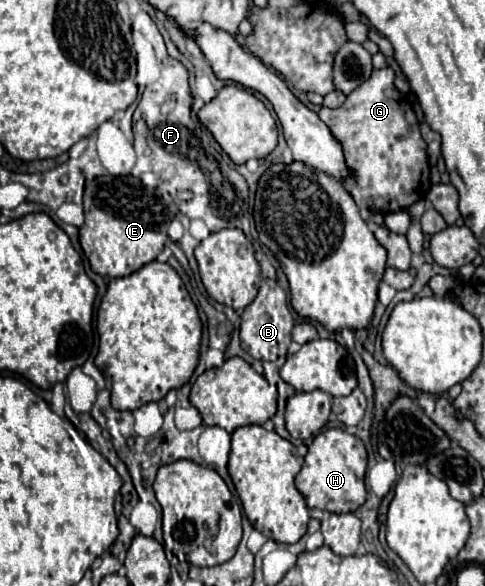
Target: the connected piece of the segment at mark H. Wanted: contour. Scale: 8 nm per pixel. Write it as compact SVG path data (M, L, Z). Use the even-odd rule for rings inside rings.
M328 428L320 432L308 446L302 470L296 476L296 488L304 496L308 508L320 508L328 512L354 512L366 502L364 472L368 454L364 442L342 428Z

